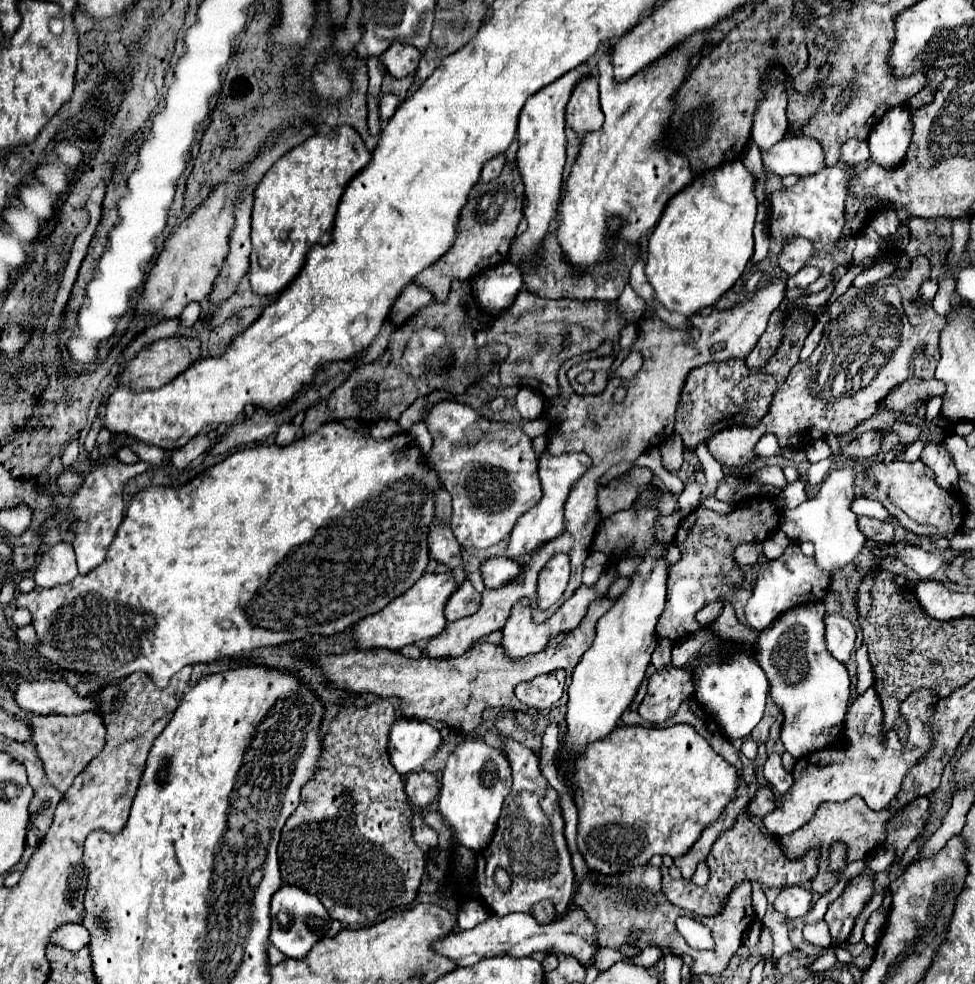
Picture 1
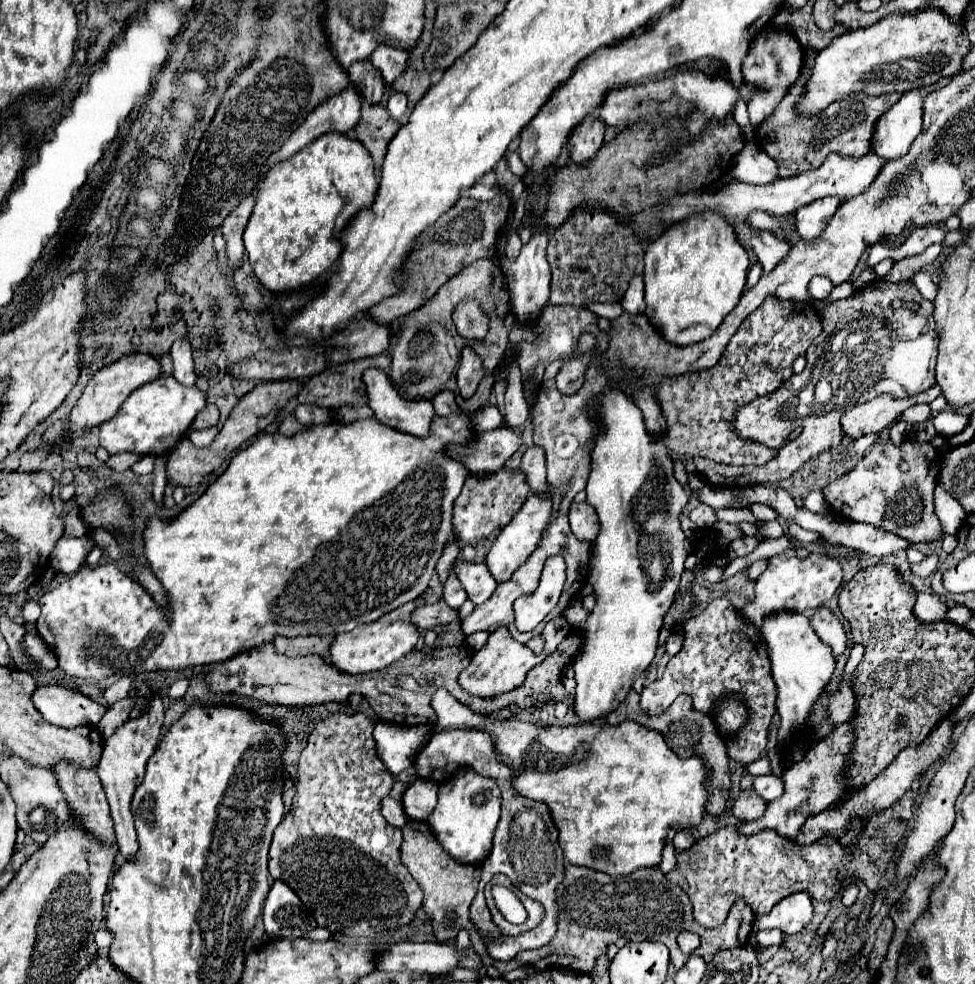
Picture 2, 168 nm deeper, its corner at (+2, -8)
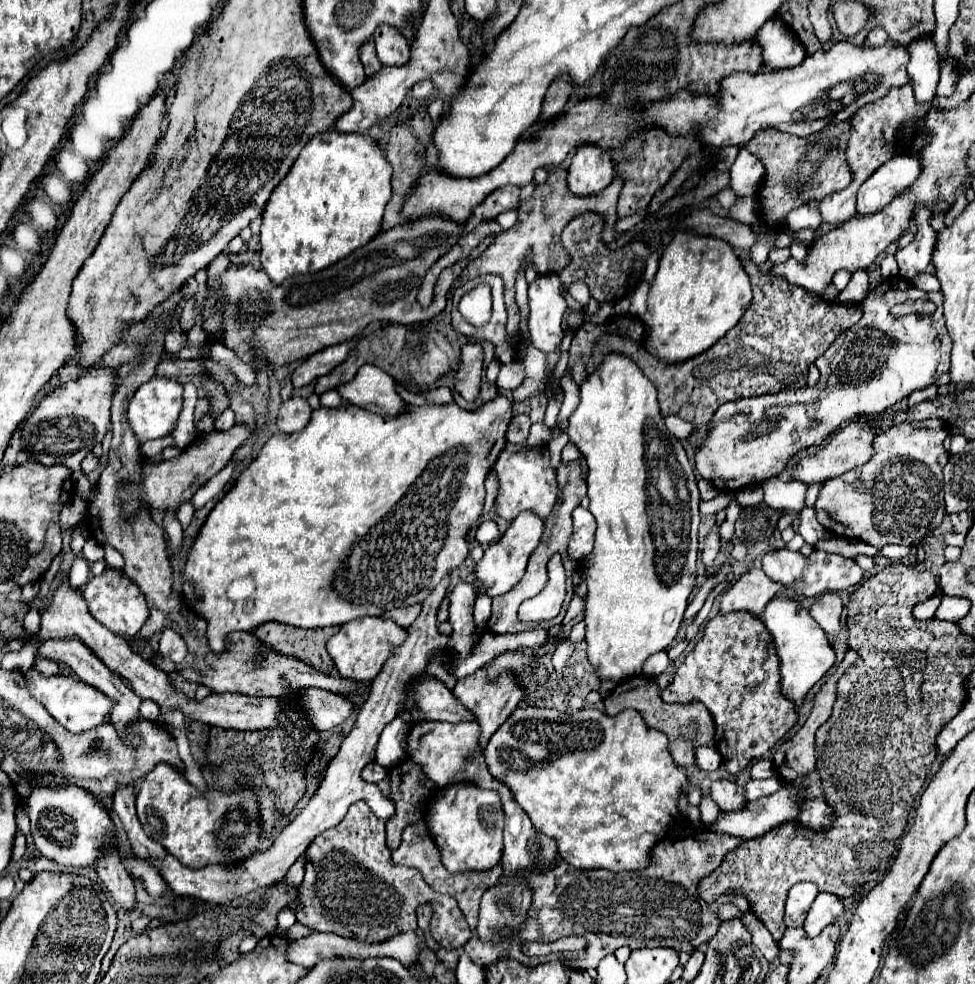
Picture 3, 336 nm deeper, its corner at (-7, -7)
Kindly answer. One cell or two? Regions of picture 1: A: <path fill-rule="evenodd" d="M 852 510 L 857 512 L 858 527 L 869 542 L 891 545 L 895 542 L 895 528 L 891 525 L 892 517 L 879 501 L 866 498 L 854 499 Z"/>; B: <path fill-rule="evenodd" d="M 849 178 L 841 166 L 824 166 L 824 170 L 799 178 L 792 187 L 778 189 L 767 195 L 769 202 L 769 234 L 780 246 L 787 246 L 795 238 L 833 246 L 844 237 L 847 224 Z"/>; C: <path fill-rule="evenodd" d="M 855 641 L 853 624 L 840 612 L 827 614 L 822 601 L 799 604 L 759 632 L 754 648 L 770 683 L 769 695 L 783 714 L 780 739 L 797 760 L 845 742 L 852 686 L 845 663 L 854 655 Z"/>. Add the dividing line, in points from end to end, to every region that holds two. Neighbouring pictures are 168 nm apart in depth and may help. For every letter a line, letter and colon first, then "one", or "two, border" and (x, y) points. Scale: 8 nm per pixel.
A: two, border (859, 516), (868, 515), (878, 520), (890, 522)
B: one
C: two, border (826, 613), (824, 618), (824, 641), (826, 648), (844, 664)

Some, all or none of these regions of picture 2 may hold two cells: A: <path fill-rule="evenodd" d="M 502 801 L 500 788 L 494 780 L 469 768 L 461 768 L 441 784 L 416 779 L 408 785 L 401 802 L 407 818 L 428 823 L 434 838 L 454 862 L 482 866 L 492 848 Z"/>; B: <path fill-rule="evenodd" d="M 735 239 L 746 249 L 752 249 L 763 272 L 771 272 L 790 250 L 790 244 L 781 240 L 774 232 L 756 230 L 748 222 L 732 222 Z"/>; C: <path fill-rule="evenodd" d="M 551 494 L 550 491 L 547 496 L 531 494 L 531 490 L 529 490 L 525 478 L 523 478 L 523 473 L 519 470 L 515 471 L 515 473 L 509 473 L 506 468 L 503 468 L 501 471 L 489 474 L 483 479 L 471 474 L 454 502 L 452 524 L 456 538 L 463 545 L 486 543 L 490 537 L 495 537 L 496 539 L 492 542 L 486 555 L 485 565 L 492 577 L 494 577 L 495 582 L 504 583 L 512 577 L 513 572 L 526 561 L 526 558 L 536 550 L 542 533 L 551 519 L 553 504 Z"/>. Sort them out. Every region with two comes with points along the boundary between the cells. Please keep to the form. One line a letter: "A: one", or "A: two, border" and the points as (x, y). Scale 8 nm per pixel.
A: two, border (439, 784), (435, 807), (427, 817), (427, 821)
B: one
C: two, border (530, 493), (519, 509), (494, 536)

